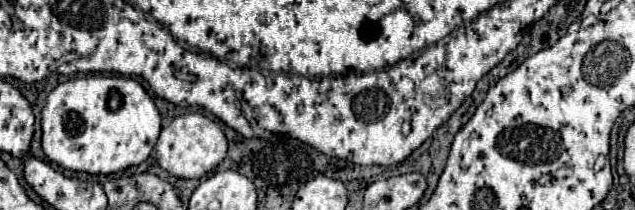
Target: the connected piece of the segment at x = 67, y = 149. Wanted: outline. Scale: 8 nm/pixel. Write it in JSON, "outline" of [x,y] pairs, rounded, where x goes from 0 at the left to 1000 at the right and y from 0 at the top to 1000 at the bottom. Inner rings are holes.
{"outline":[[[118,367],[90,405],[65,529],[68,719],[77,767],[99,805],[146,833],[172,833],[225,776],[254,624],[254,548],[222,414],[206,367]]]}

